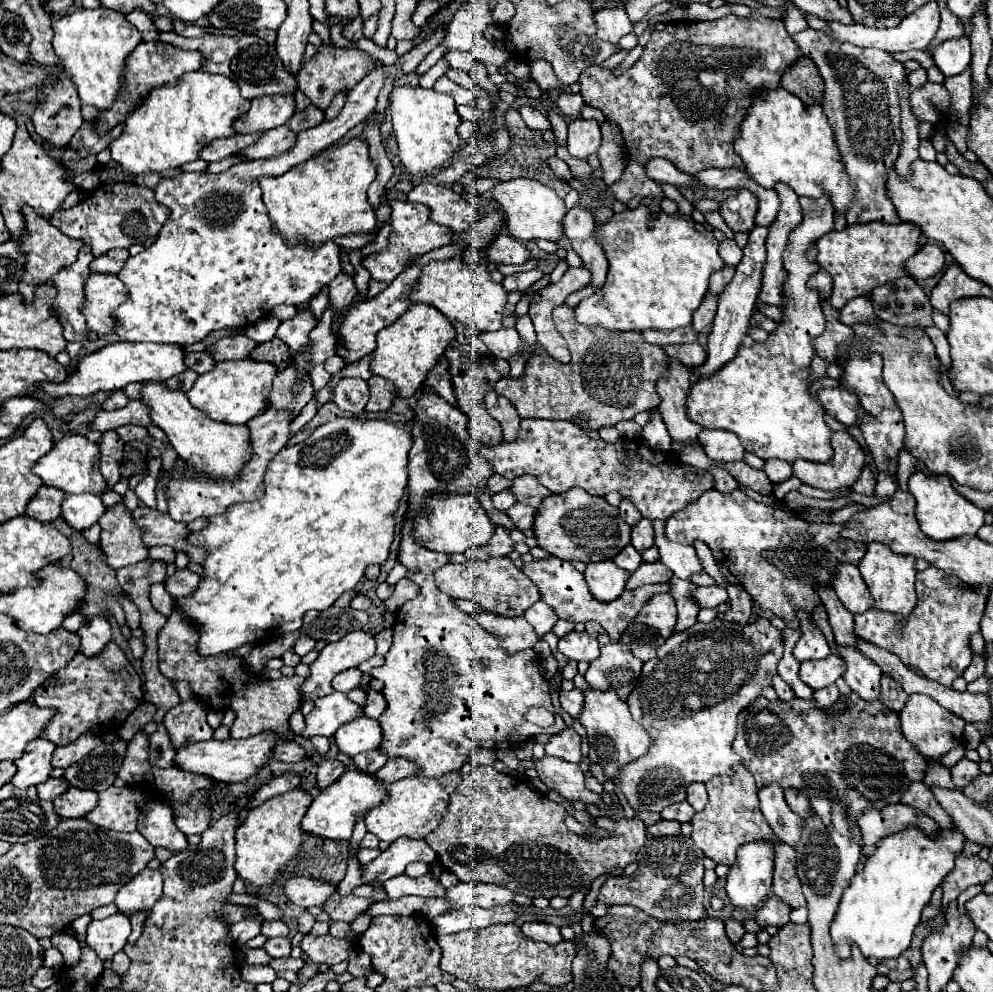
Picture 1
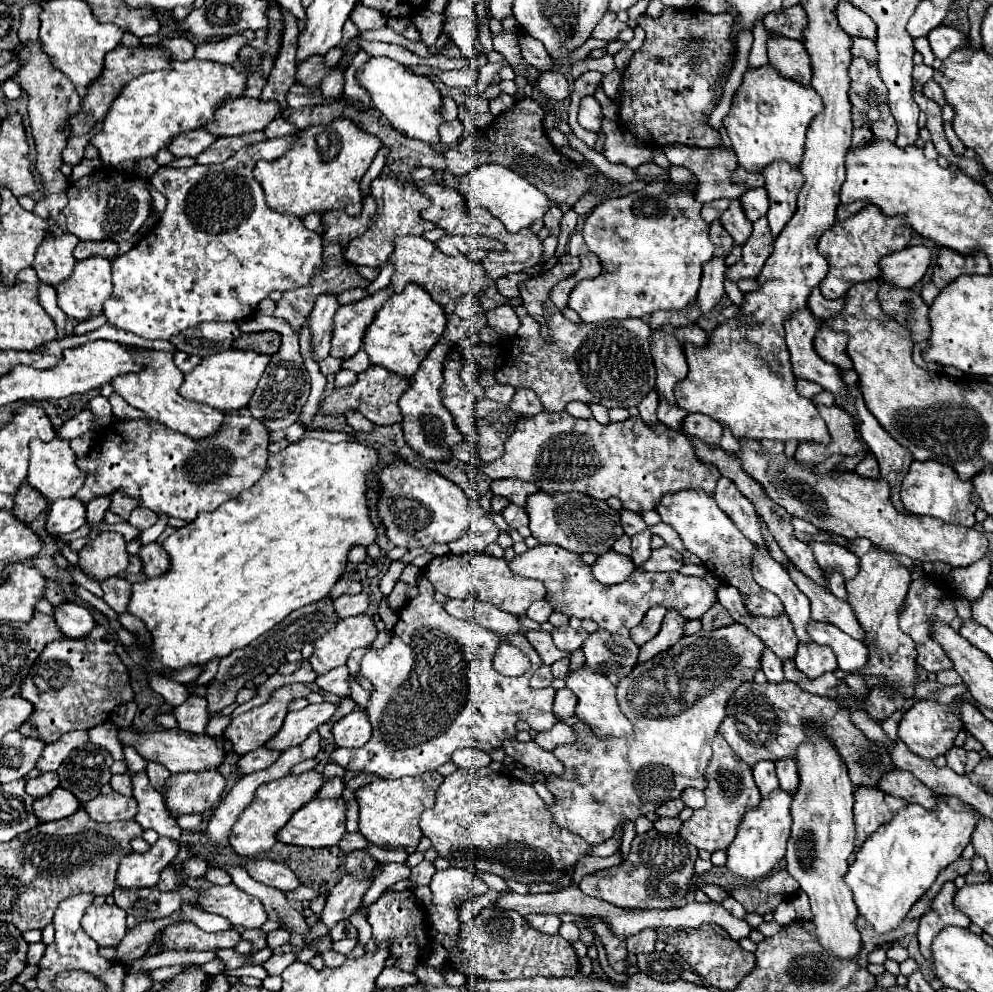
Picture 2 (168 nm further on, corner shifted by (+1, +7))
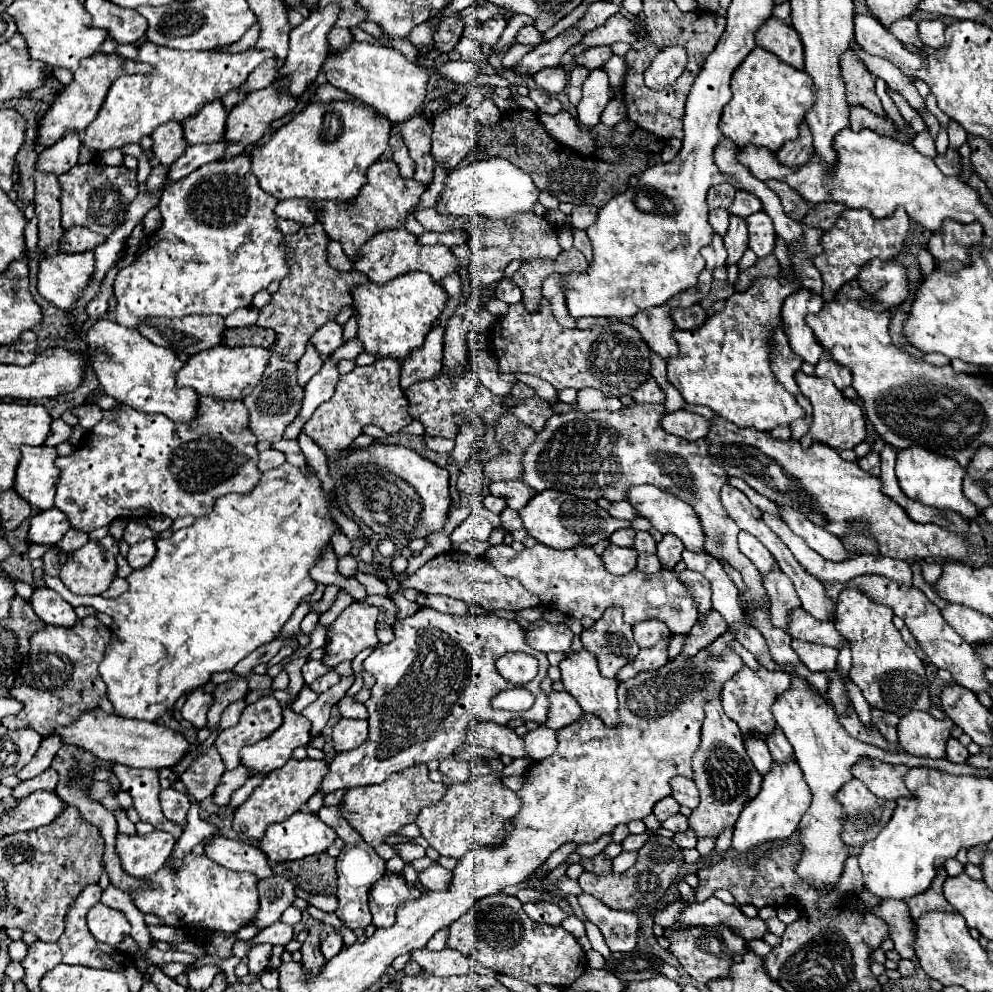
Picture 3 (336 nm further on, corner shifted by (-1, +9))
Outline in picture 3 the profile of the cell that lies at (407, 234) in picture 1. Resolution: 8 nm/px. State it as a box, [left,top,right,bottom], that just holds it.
[315,160,427,260]

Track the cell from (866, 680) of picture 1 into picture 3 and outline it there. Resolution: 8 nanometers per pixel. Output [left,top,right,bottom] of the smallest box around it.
[787,608,849,648]

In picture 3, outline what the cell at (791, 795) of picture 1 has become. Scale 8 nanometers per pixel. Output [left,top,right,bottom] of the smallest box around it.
[767,728,793,764]

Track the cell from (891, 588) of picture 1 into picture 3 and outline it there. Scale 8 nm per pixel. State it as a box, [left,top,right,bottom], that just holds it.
[835,586,929,716]

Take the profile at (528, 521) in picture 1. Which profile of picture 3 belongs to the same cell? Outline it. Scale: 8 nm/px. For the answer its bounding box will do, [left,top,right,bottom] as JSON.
[501,508,523,532]

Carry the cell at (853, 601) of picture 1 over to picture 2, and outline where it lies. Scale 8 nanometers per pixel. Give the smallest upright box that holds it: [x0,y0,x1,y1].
[809,540,859,580]

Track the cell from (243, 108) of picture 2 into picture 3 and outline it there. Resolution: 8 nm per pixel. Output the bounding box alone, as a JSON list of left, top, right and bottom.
[183,100,227,144]

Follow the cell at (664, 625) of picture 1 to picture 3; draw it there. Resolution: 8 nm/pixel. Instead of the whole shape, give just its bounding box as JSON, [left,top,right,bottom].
[633,620,669,648]

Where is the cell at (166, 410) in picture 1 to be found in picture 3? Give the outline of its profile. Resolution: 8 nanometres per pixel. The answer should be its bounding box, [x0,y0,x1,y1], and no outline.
[85,318,199,422]

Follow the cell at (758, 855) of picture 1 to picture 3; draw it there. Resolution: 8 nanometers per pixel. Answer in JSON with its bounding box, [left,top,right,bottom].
[733,762,811,854]

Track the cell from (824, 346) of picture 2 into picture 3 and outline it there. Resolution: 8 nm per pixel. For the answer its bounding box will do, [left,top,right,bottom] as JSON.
[815,362,851,390]

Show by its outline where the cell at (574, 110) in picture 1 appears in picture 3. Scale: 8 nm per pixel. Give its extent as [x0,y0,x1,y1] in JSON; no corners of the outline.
[533,66,567,94]

